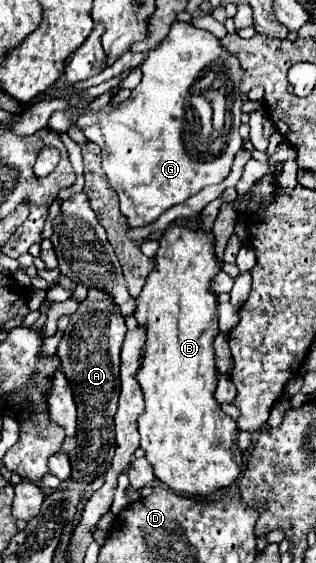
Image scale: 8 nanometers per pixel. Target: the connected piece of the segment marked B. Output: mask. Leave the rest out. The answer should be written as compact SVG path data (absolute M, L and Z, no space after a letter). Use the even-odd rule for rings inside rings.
M202 214L172 222L158 242L160 248L154 256L156 266L146 278L134 312L138 326L146 332L140 368L136 374L146 402L144 412L138 416L140 448L146 452L146 458L152 464L158 480L162 480L168 488L176 492L204 496L218 488L230 486L240 474L242 466L242 452L234 444L238 438L238 426L226 412L222 412L220 402L214 398L218 386L218 370L212 342L218 336L220 328L216 324L218 296L216 292L212 292L210 284L212 278L222 270L222 262L216 260L216 252L212 250L214 232L204 230ZM192 220L198 220L196 228L188 226Z

